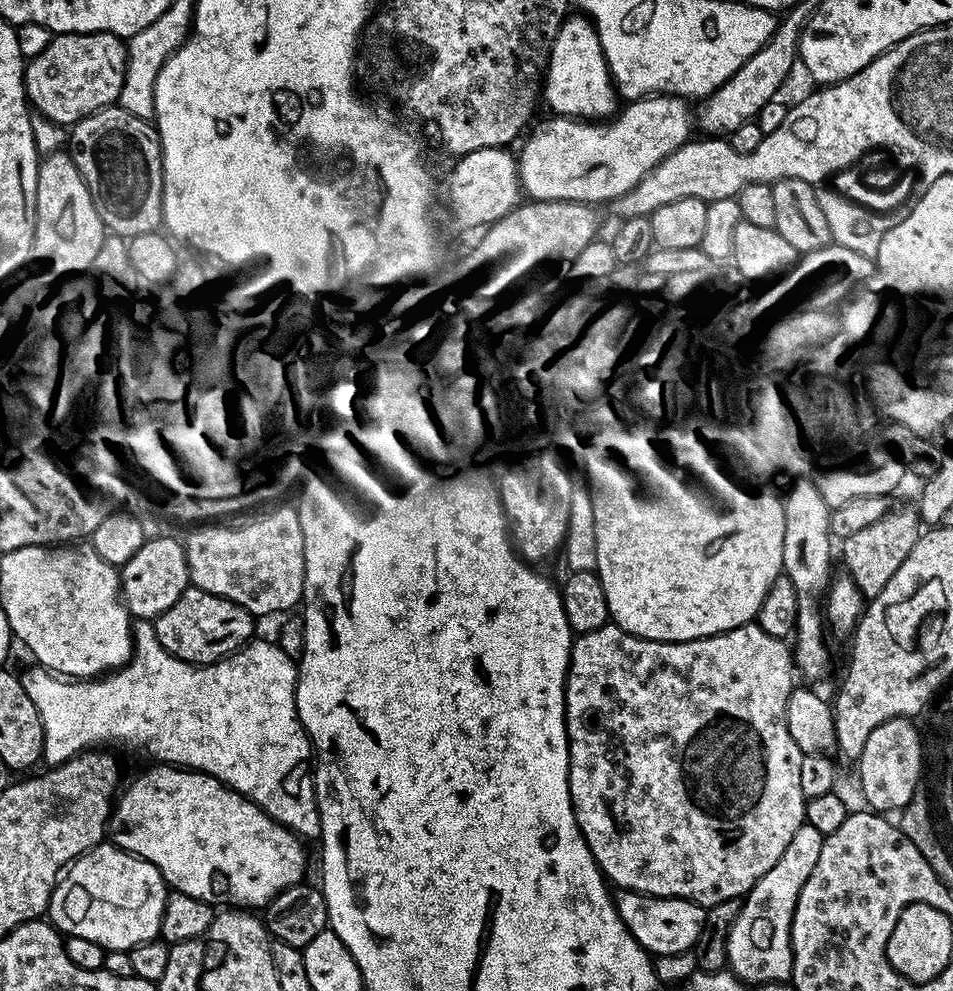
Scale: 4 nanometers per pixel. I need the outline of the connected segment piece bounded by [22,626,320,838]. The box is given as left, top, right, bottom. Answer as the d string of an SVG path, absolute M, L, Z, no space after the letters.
M144 626L134 636L134 651L132 659L122 668L115 669L111 674L101 675L99 678L57 678L47 670L36 670L36 673L23 673L22 679L26 694L30 694L30 702L34 702L34 710L38 710L38 718L42 718L42 730L44 731L44 755L49 765L55 766L68 759L69 756L79 756L80 753L108 746L108 743L129 744L132 748L145 748L152 756L157 756L157 761L168 766L179 766L185 770L205 772L208 776L218 778L235 792L240 792L248 800L253 800L271 820L284 824L291 832L301 838L319 837L320 835L320 811L316 805L316 786L314 783L314 749L311 740L308 739L308 731L305 730L300 715L296 713L296 677L297 665L293 657L283 652L276 642L271 639L253 639L243 648L232 653L231 656L217 660L214 664L187 664L185 660L179 660L171 656L160 645L156 637L155 627Z

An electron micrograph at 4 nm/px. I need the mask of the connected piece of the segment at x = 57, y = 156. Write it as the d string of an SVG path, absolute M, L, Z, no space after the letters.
M64 150L45 155L38 170L36 233L32 247L35 259L51 262L51 271L60 276L82 274L95 265L98 250L105 239L104 223L71 155Z

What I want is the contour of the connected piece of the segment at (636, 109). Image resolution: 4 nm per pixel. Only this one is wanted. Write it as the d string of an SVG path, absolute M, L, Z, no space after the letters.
M653 94L625 103L615 116L603 122L589 122L575 116L549 115L549 120L542 121L540 125L537 123L531 129L532 137L519 145L518 167L523 195L532 200L569 200L593 206L600 206L603 200L619 200L634 186L638 186L638 182L642 182L642 178L646 178L654 166L688 143L694 132L694 116L690 108L688 112L688 104L687 99L679 96Z

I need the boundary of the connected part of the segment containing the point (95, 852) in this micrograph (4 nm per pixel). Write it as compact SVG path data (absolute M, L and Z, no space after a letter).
M101 842L68 865L57 880L56 889L52 891L46 916L52 927L65 937L90 938L90 942L98 942L105 950L127 952L142 942L150 942L159 937L162 910L166 906L169 891L162 874L150 862L131 852L123 852L111 842Z

